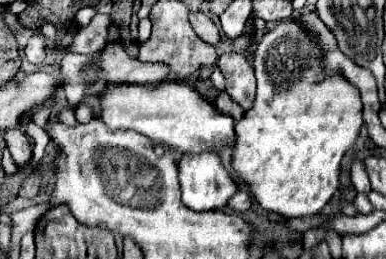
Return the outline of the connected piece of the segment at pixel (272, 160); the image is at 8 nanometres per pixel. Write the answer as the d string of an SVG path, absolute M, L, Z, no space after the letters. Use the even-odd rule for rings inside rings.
M298 18L282 20L260 36L256 50L252 52L252 68L258 80L258 90L254 106L236 122L238 142L232 150L236 176L248 182L254 198L264 210L282 214L284 218L314 216L338 190L340 162L356 144L364 124L360 92L342 76L340 70L326 68L316 34L306 30Z

